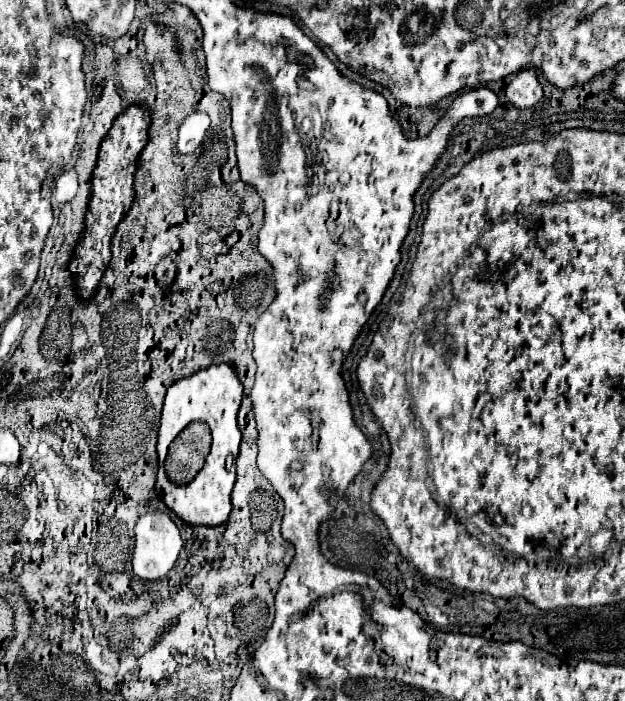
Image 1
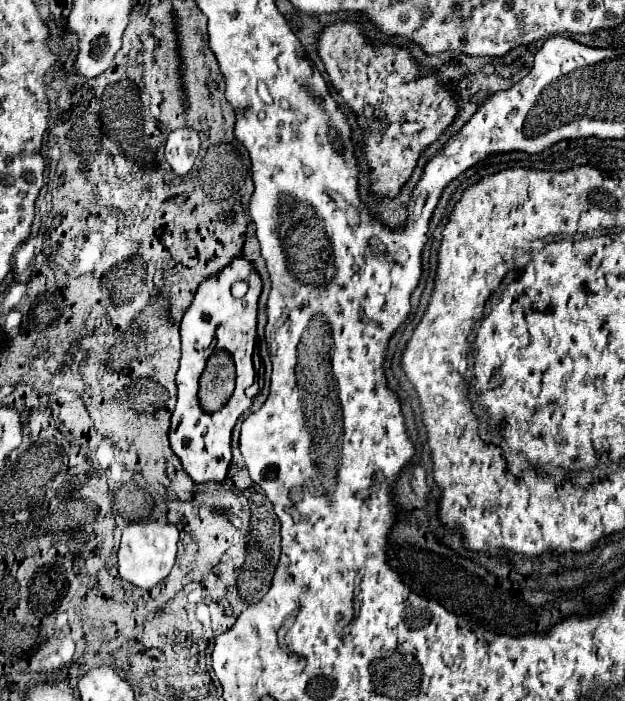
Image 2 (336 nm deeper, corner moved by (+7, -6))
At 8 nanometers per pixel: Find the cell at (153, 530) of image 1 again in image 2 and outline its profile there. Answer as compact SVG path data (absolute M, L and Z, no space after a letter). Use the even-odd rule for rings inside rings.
M152 520L152 522L138 522L126 526L122 530L122 540L118 548L120 578L142 590L156 586L160 580L164 580L170 574L174 566L176 544L178 544L178 528L170 522Z

